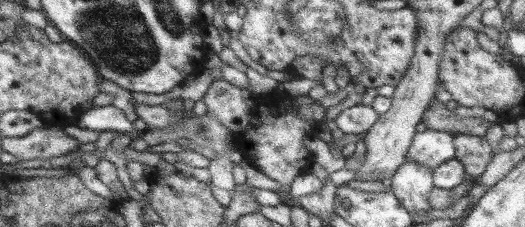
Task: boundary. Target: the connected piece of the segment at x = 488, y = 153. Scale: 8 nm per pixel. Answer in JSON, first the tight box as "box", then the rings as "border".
{"box":[454,134,496,176],"border":[[[456,134],[454,137],[455,159],[467,168],[470,176],[481,175],[496,154],[489,142],[485,137],[464,134]]]}

